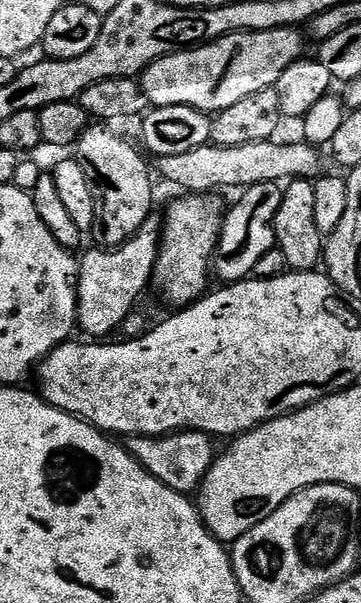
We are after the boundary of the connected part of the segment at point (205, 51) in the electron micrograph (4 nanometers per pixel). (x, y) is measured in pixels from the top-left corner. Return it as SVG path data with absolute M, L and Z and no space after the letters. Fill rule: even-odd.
M296 28L283 30L242 30L227 34L217 42L205 42L202 46L193 46L190 50L179 50L176 54L167 54L154 60L139 75L138 81L146 96L149 107L157 106L189 106L200 110L203 114L215 116L221 110L231 108L246 96L254 96L254 92L262 92L262 88L276 85L278 76L290 68L298 59L305 57L304 38Z

